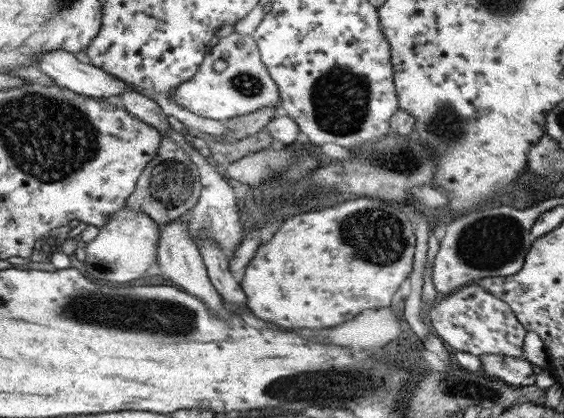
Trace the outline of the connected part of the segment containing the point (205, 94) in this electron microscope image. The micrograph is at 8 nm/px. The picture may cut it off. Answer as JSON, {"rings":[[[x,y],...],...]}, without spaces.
{"rings":[[[235,30],[226,37],[219,37],[219,43],[207,53],[195,77],[175,86],[169,99],[202,118],[227,121],[259,108],[280,105],[281,92],[262,61],[254,36]]]}

